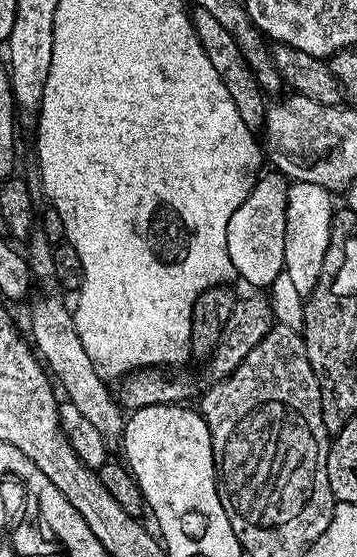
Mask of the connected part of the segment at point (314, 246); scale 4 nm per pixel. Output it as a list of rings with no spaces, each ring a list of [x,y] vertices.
[[[296,181],[288,184],[284,272],[291,275],[296,292],[304,297],[308,297],[317,288],[319,273],[323,269],[323,257],[327,257],[327,245],[331,241],[335,214],[333,199],[331,192],[319,185]]]

